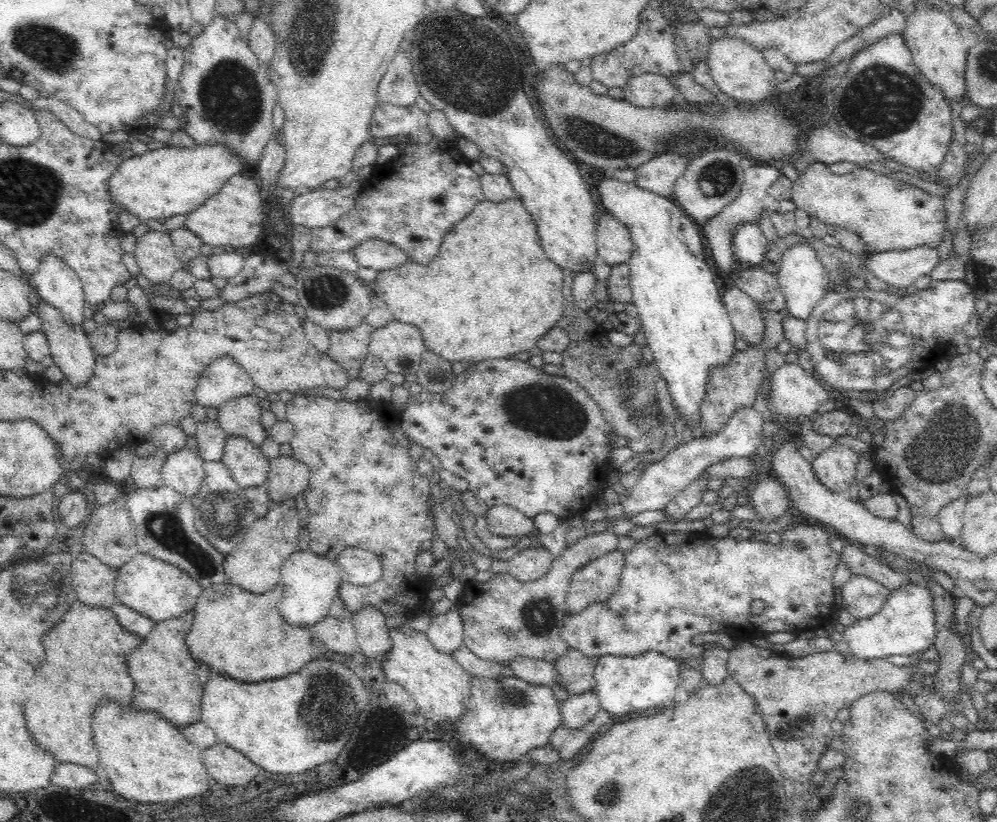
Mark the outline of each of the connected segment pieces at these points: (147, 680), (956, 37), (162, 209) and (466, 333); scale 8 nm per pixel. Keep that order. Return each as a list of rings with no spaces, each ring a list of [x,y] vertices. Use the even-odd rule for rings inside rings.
[[[186,611],[184,614],[180,615],[179,617],[172,617],[171,619],[156,623],[152,630],[143,638],[143,641],[134,649],[130,654],[127,656],[127,663],[128,663],[128,672],[130,677],[134,679],[134,686],[131,704],[136,707],[136,709],[148,709],[149,711],[156,711],[156,713],[160,713],[160,716],[168,719],[169,723],[172,723],[174,727],[178,728],[180,731],[182,728],[187,727],[189,724],[195,723],[200,718],[200,701],[203,695],[203,690],[207,680],[214,674],[210,667],[208,667],[208,663],[202,663],[202,661],[198,661],[198,659],[194,659],[192,655],[190,655],[190,651],[188,650],[187,645],[187,636],[188,631],[191,629],[193,618],[195,615],[195,611]]]
[[[918,1],[913,11],[908,12],[902,37],[911,53],[913,63],[920,69],[926,80],[934,85],[948,101],[960,100],[966,103],[965,72],[969,48],[948,13],[926,2]]]
[[[218,143],[195,144],[193,147],[164,146],[155,150],[148,149],[145,153],[123,159],[116,172],[108,180],[108,191],[111,200],[120,205],[120,210],[127,210],[138,216],[140,222],[157,218],[167,219],[175,214],[185,215],[192,212],[204,201],[216,195],[231,177],[242,172],[245,168],[240,155],[236,155],[232,149]]]
[[[512,198],[500,202],[492,202],[484,199],[462,219],[456,223],[447,235],[443,236],[439,253],[427,264],[421,265],[414,261],[408,261],[399,267],[378,272],[374,283],[370,286],[374,294],[378,295],[390,309],[393,317],[398,322],[412,324],[421,330],[425,350],[428,350],[451,363],[460,361],[465,366],[476,364],[481,360],[503,359],[512,357],[517,352],[524,352],[535,347],[536,341],[545,335],[563,315],[563,269],[554,264],[542,248],[540,235],[536,230],[536,223],[530,213],[524,208],[522,199]]]

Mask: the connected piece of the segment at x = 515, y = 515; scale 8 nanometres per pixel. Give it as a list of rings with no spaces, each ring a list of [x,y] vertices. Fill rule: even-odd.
[[[508,505],[490,507],[484,516],[488,528],[496,536],[509,538],[528,535],[535,528],[532,518]]]

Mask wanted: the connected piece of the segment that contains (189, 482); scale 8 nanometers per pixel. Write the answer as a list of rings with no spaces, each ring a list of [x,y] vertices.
[[[180,448],[163,459],[161,475],[166,485],[188,498],[194,496],[205,477],[205,461],[190,448]]]

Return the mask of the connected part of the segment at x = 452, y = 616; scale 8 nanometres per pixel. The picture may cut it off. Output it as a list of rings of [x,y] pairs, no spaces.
[[[455,604],[446,612],[431,617],[431,623],[426,633],[436,650],[452,654],[462,646],[463,632],[460,611]]]

